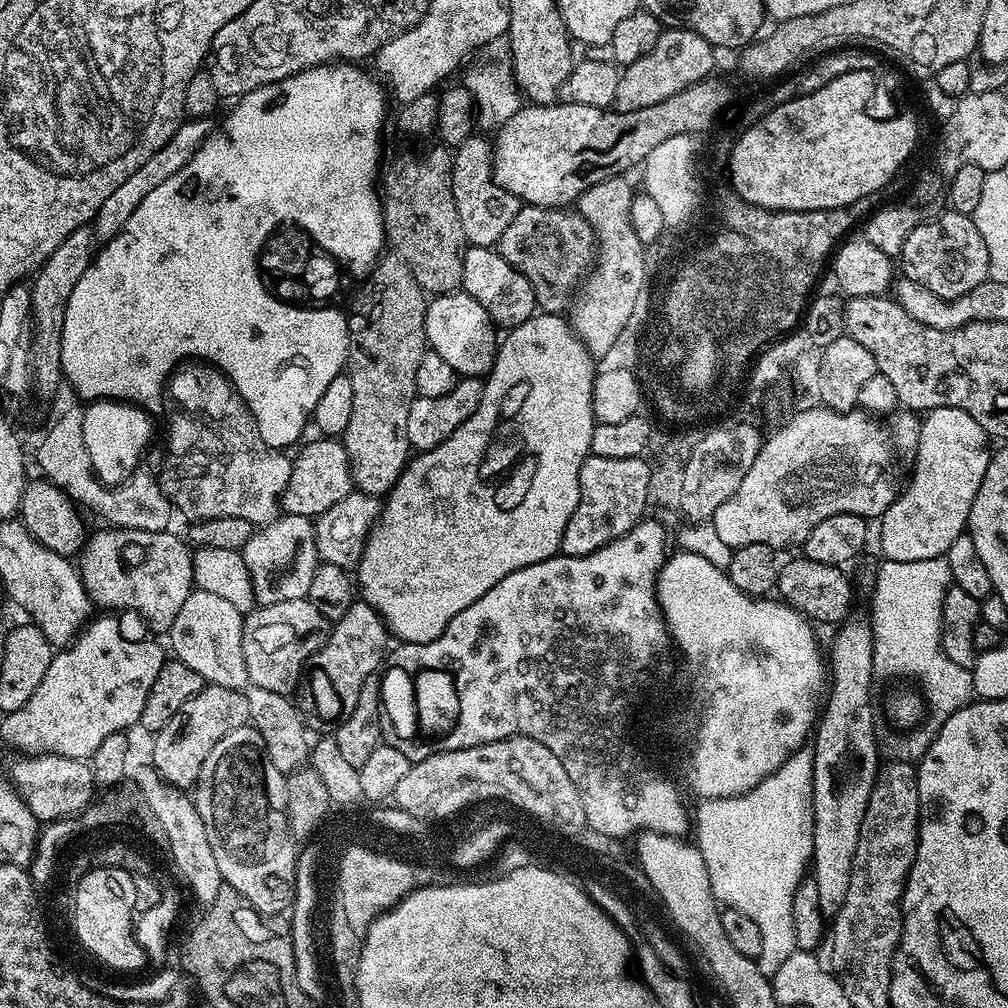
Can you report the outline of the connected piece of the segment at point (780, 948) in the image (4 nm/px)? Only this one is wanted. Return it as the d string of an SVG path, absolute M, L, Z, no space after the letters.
M799 750L793 753L791 757L776 772L772 772L764 780L759 780L749 792L742 793L741 796L726 796L723 800L703 800L699 803L700 809L694 812L694 843L699 848L702 858L706 862L706 870L710 874L710 886L712 893L716 896L717 901L724 908L733 908L742 910L742 914L754 918L758 930L762 933L762 950L758 957L758 963L765 973L771 974L786 962L788 955L794 950L793 941L790 939L790 929L792 927L792 903L794 894L798 886L806 878L812 863L812 779L814 778L814 762L812 761L811 751Z

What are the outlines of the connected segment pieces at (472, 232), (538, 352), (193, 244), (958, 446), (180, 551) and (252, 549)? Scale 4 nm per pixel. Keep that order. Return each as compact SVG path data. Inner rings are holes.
M491 139L480 144L480 154L466 154L465 147L457 147L451 157L452 163L452 194L454 205L458 208L459 221L462 222L463 233L473 248L496 248L506 231L506 226L514 222L519 214L522 202L514 194L510 194L496 181L492 174Z
M540 312L517 328L507 329L505 336L508 337L499 341L496 360L483 381L480 401L474 414L470 414L470 418L466 418L466 422L462 422L462 426L458 426L458 430L454 430L454 434L450 434L446 442L409 459L398 482L383 501L380 519L368 535L360 563L354 569L359 595L360 592L364 595L361 596L363 603L371 606L384 619L389 633L395 639L397 636L397 641L405 644L429 644L443 634L454 614L462 614L462 610L466 610L470 602L478 602L478 598L482 598L486 590L498 586L498 582L502 582L506 574L514 574L514 570L522 570L526 566L532 566L534 562L542 562L557 555L564 543L566 526L580 501L582 462L592 451L592 435L598 423L592 412L592 387L598 371L597 365L592 365L594 357L572 331L571 323L560 314Z
M352 62L320 64L317 68L305 68L303 72L288 76L278 84L267 84L239 97L233 103L236 105L229 110L228 117L221 122L220 129L217 132L216 129L209 131L192 160L186 162L178 174L170 174L162 186L150 190L150 194L138 202L138 210L130 214L124 229L101 247L104 249L100 248L93 255L91 264L78 279L74 292L66 302L61 338L63 379L84 402L107 398L131 402L147 410L156 405L160 398L160 379L164 372L168 372L168 364L172 364L176 356L184 356L184 352L204 352L204 356L213 356L215 360L220 360L220 364L224 364L224 368L232 371L232 377L238 386L236 395L246 398L248 404L252 404L256 417L261 422L262 438L270 442L271 448L291 449L291 444L303 434L304 427L310 424L312 411L318 406L318 398L322 398L326 386L330 386L330 382L334 382L334 378L345 371L348 363L348 316L336 308L324 308L328 306L310 302L310 298L298 298L294 292L286 290L280 268L268 268L262 260L264 230L268 222L278 214L298 214L310 228L312 252L318 256L318 264L330 260L328 268L333 273L349 272L352 276L360 276L359 278L367 277L385 251L384 220L377 188L378 172L376 176L376 167L380 164L380 115L384 112L385 89L380 89L360 68L363 67Z
M957 407L932 408L925 413L917 429L917 441L914 445L914 472L908 486L897 495L890 507L879 517L880 548L882 556L890 561L918 562L929 561L932 557L947 555L951 543L967 531L970 510L974 498L981 488L982 478L992 457L987 448L990 437L982 426L964 410Z
M107 526L101 532L87 537L82 548L84 557L78 560L80 580L88 592L88 599L100 610L116 610L112 608L129 608L137 612L156 632L168 634L174 626L178 612L187 596L193 592L192 554L193 549L187 548L172 530L162 532L147 532L133 528L118 528Z
M281 514L271 524L257 527L242 549L252 588L261 605L303 600L322 561L316 549L316 525L309 517Z

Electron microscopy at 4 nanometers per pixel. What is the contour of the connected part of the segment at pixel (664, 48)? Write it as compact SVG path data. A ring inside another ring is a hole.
M672 26L661 31L658 42L654 42L654 50L621 71L615 107L621 112L642 110L678 94L678 90L686 86L698 83L711 73L708 71L712 68L712 52L712 43L687 26Z

